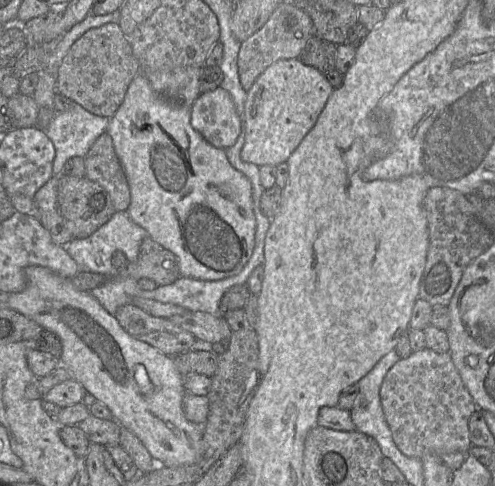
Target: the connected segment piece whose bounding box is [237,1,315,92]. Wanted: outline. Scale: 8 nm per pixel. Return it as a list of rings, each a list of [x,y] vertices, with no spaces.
[[[290,1],[280,4],[259,30],[240,43],[237,67],[243,89],[247,92],[255,79],[279,59],[299,58],[313,36],[314,25],[307,13],[295,7]]]

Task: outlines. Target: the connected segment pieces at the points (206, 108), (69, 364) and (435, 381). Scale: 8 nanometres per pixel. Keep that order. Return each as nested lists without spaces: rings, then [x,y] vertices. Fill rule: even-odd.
[[[220,86],[200,93],[191,105],[190,123],[216,148],[232,146],[240,133],[240,118],[234,101]]]
[[[28,266],[25,277],[25,289],[6,295],[2,305],[23,314],[58,336],[62,345],[59,363],[66,367],[71,378],[105,404],[113,419],[140,439],[159,466],[191,465],[199,460],[204,424],[191,422],[184,414],[182,403],[186,388],[175,358],[128,334],[113,314],[105,310],[89,291],[77,289],[71,279],[41,266]]]
[[[425,348],[399,359],[383,379],[380,401],[393,440],[406,456],[421,459],[429,453],[467,452],[471,448],[469,420],[477,405],[450,353]]]

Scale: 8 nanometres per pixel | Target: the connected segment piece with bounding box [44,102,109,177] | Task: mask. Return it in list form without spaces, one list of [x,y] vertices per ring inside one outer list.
[[[71,102],[68,110],[58,112],[45,134],[55,147],[53,173],[60,177],[65,163],[72,157],[85,157],[95,140],[107,132],[109,119]]]

